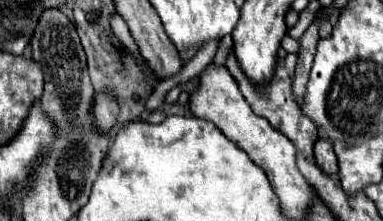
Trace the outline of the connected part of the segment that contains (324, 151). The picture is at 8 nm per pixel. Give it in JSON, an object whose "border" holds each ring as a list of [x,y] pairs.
{"border":[[[318,138],[314,142],[314,156],[316,156],[316,162],[318,166],[326,172],[326,174],[336,174],[338,172],[338,160],[336,160],[336,154],[330,146],[328,140],[324,138]]]}

